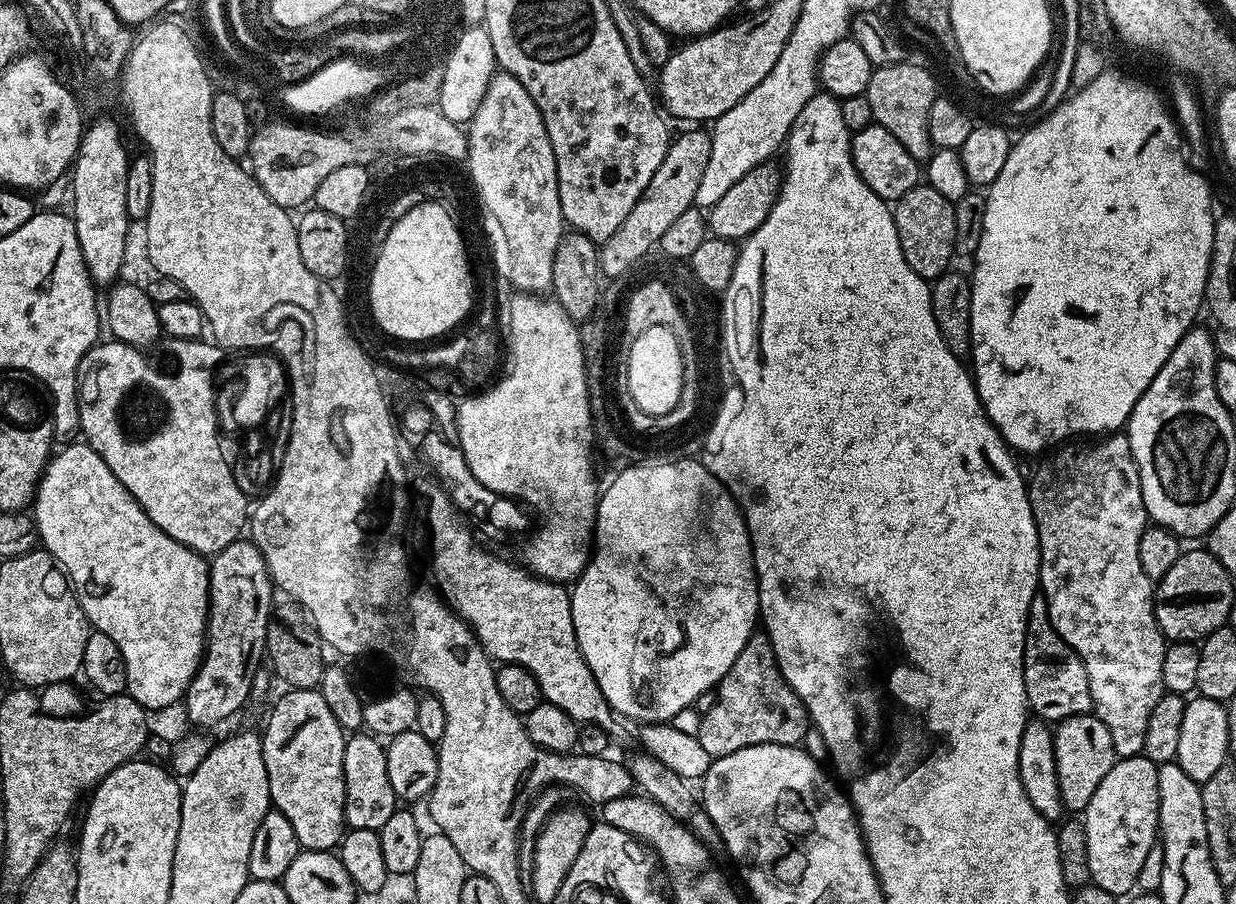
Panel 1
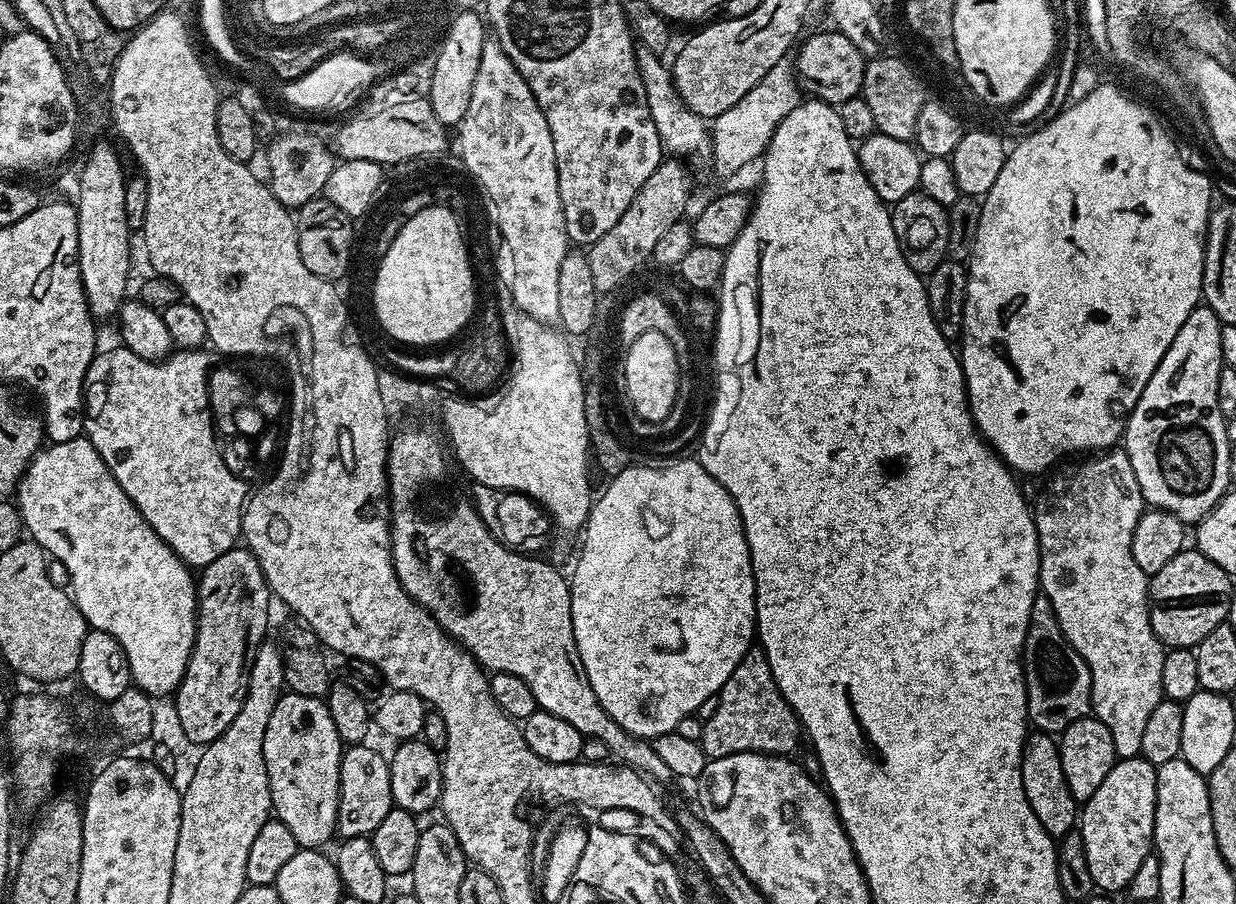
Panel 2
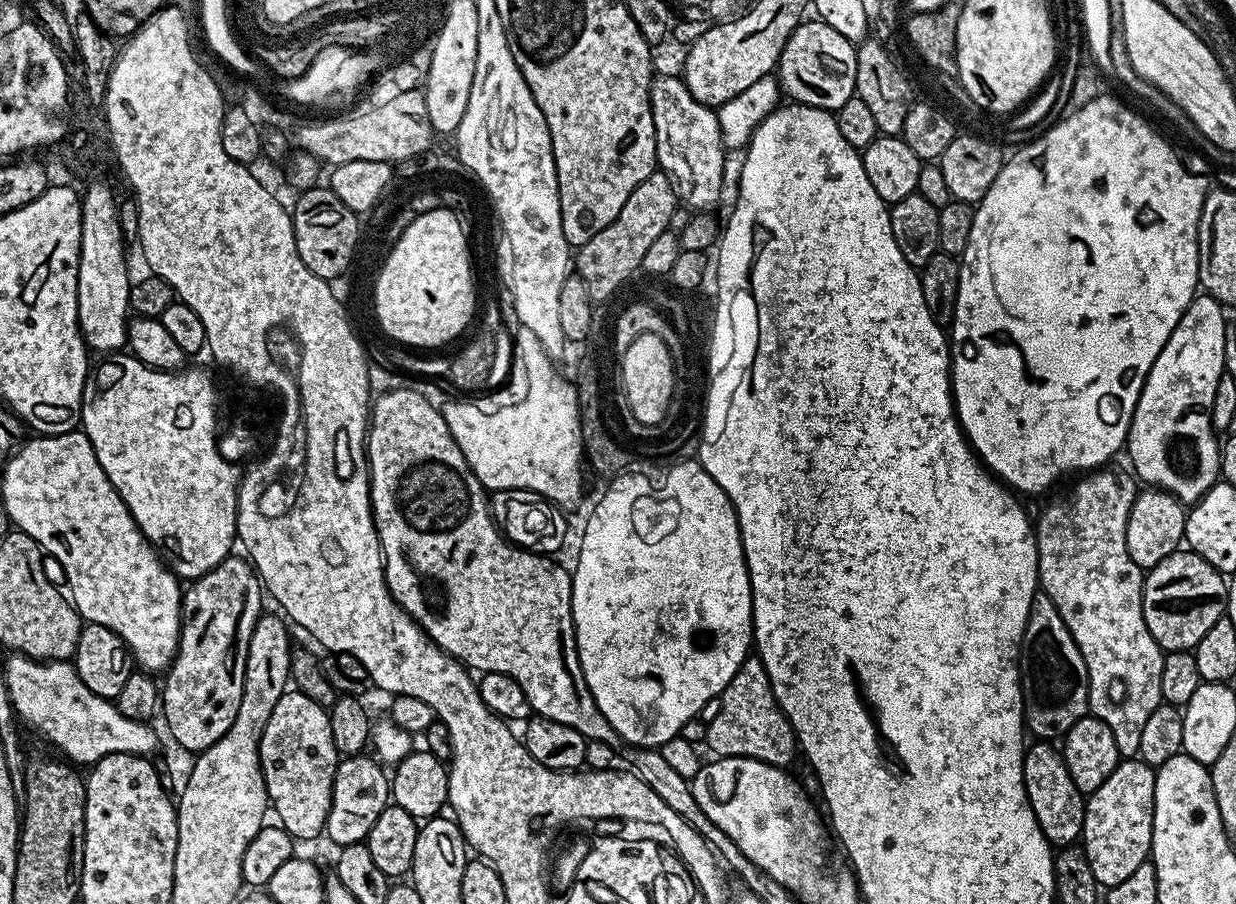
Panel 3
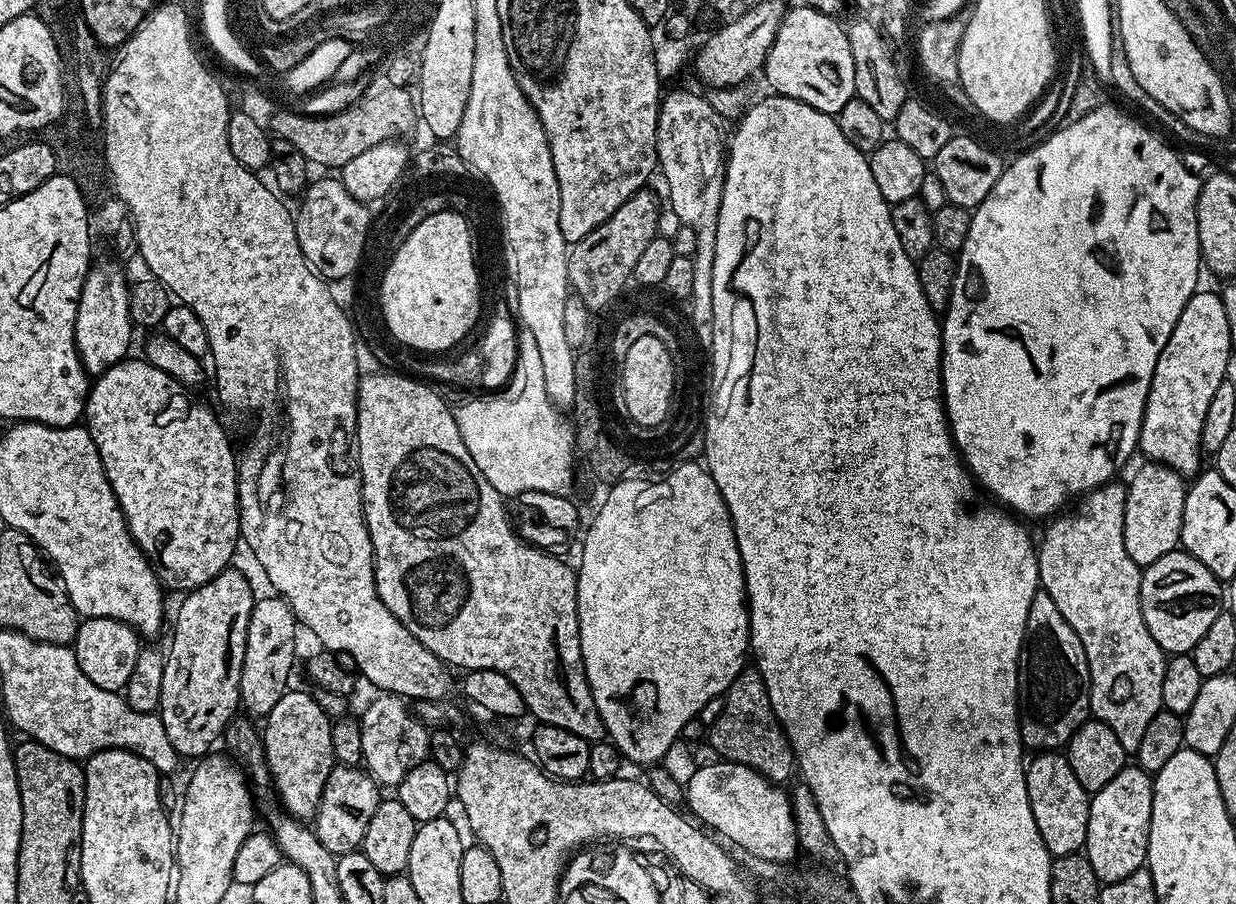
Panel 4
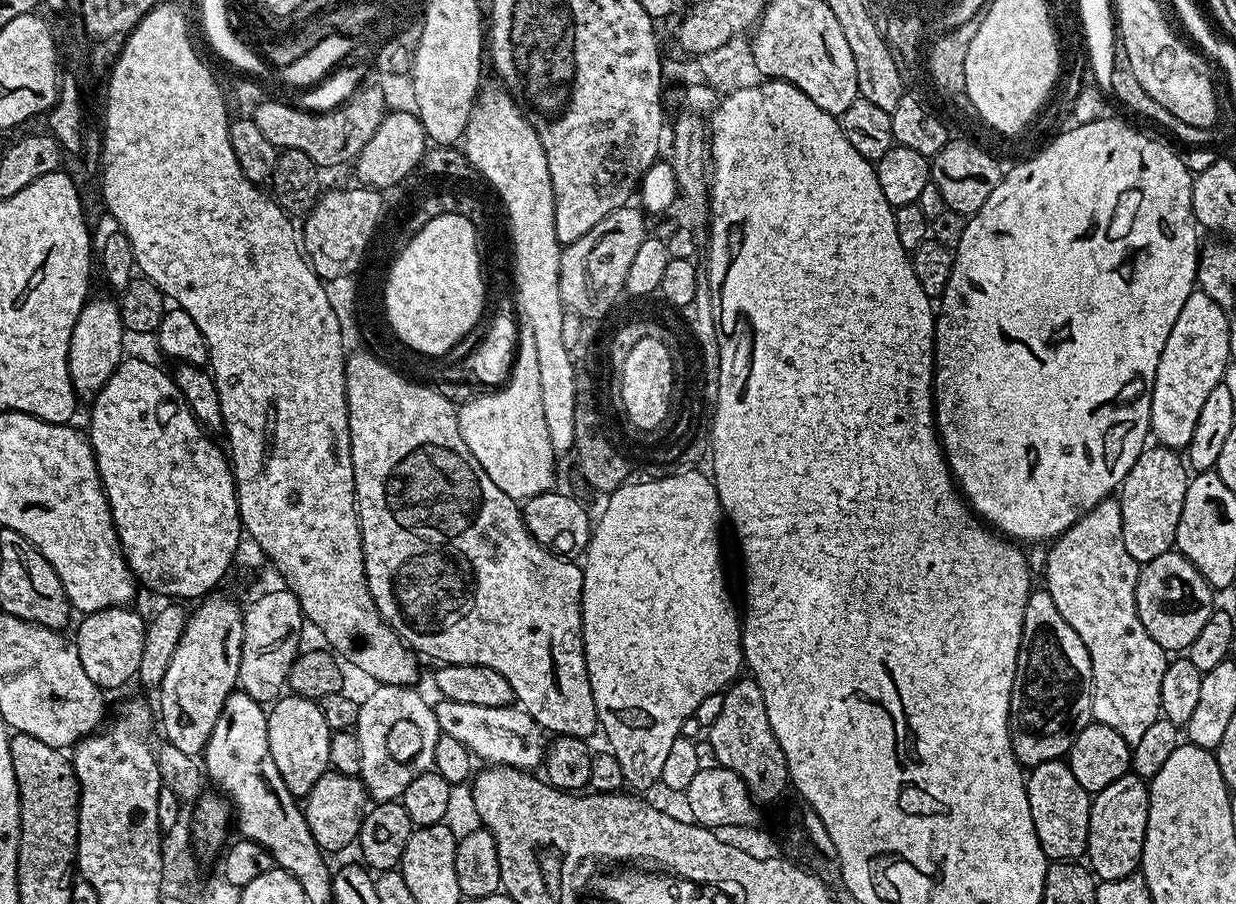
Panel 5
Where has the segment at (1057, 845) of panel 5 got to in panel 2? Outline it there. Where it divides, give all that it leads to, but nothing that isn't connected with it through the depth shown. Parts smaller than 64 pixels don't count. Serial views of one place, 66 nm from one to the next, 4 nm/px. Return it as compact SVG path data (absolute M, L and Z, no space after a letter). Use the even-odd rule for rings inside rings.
M1039 730L1033 731L1025 739L1020 769L1022 790L1026 790L1026 802L1030 802L1030 810L1038 814L1038 822L1042 822L1049 836L1061 838L1073 831L1078 824L1078 802L1074 794L1070 794L1070 786L1066 786L1066 774L1062 774L1062 758L1057 737Z

